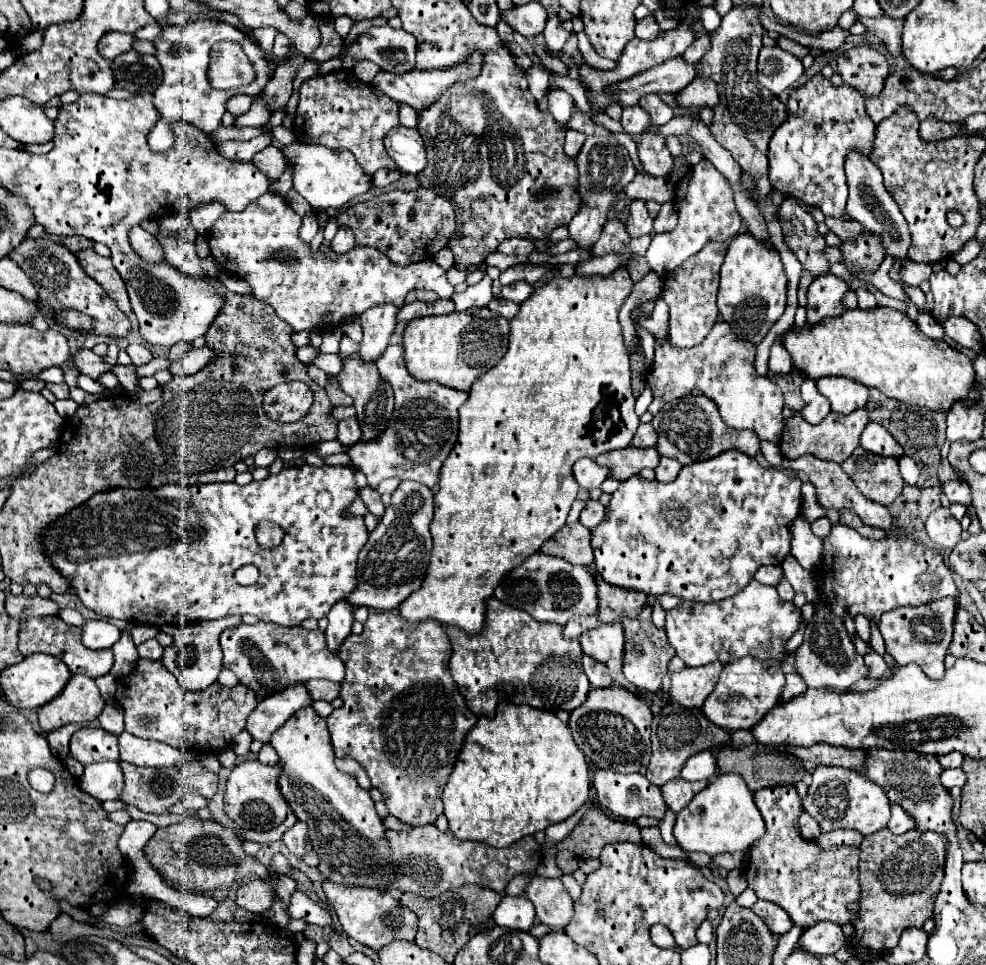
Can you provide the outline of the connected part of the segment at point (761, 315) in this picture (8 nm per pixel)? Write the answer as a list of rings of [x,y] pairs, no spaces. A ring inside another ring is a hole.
[[[750,232],[738,234],[730,242],[724,264],[720,268],[720,316],[736,330],[734,334],[738,338],[758,344],[786,308],[786,284],[788,278],[778,248],[770,242],[760,244],[760,240],[756,240]]]

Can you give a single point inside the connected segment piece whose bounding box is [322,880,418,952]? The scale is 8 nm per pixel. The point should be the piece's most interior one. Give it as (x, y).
(375, 919)

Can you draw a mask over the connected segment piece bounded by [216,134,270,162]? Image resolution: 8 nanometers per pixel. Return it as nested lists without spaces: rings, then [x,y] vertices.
[[[260,134],[248,142],[220,142],[216,148],[218,152],[228,158],[228,160],[236,160],[236,162],[250,162],[252,156],[266,148],[270,144],[270,136],[268,134]]]

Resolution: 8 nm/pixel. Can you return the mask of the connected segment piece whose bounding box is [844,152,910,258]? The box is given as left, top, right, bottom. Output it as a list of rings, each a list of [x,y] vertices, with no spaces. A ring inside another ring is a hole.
[[[850,152],[846,156],[844,168],[846,168],[846,178],[848,178],[848,188],[850,188],[850,196],[848,196],[848,204],[846,204],[848,216],[852,220],[858,220],[866,230],[876,232],[880,236],[880,240],[884,240],[886,256],[906,258],[906,252],[910,246],[910,232],[908,232],[904,216],[898,210],[898,204],[884,188],[882,172],[876,168],[876,164],[872,164],[872,160],[868,156],[860,156],[860,152]]]

